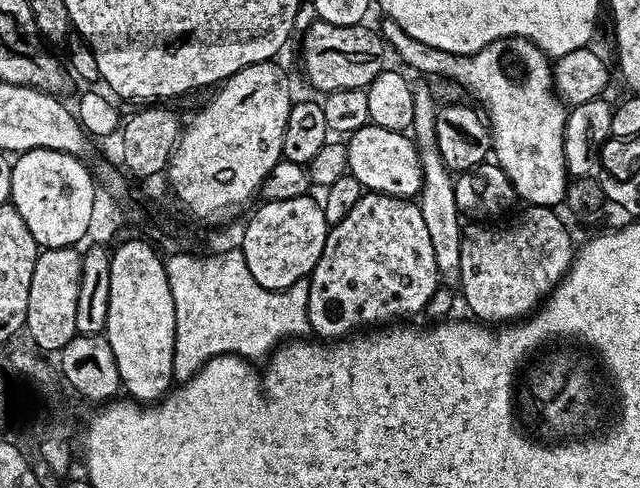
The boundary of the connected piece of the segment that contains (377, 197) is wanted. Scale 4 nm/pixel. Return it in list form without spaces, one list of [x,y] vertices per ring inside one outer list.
[[[364,191],[357,206],[353,206],[341,222],[330,225],[325,250],[321,250],[321,258],[309,279],[311,332],[319,335],[316,337],[323,342],[341,340],[372,326],[387,326],[414,312],[422,313],[434,292],[440,288],[441,279],[432,239],[429,238],[418,203],[411,198]]]

